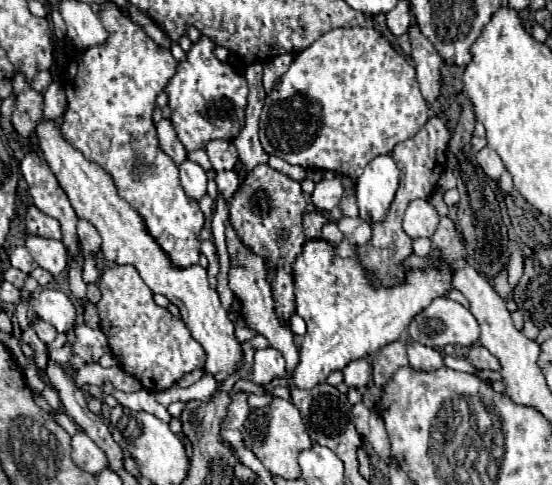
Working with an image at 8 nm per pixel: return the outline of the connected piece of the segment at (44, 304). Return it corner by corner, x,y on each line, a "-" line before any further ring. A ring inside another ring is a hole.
44,288
40,296
32,300
32,308
40,320
52,324
58,332
68,332
74,326
76,308
72,300
60,290

